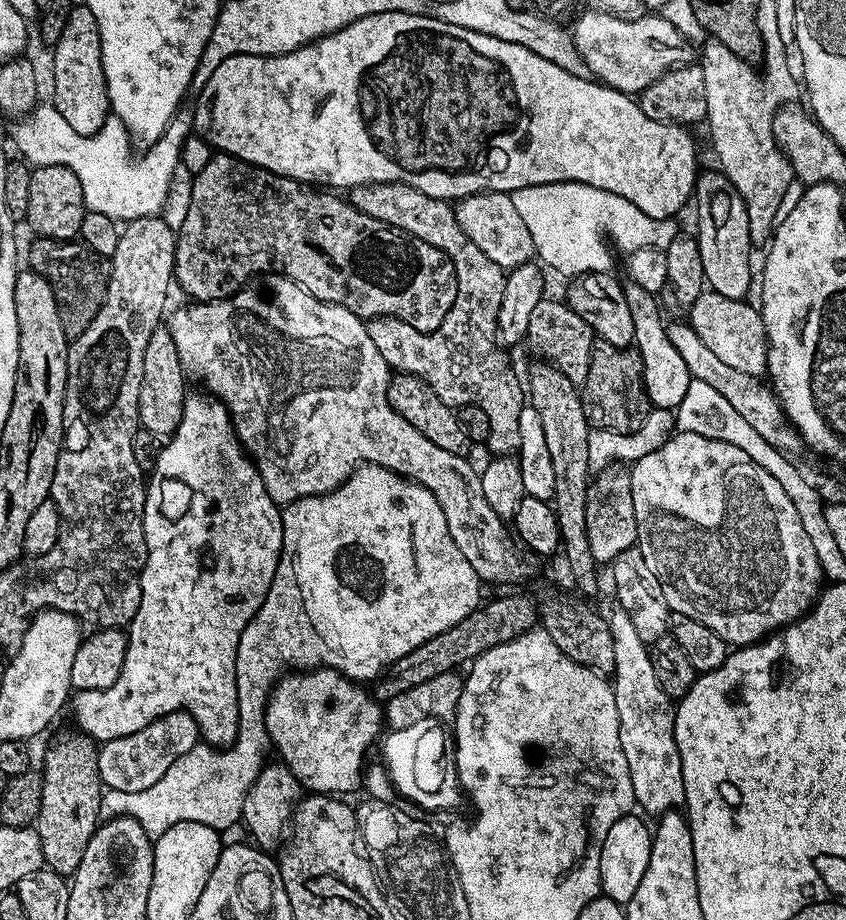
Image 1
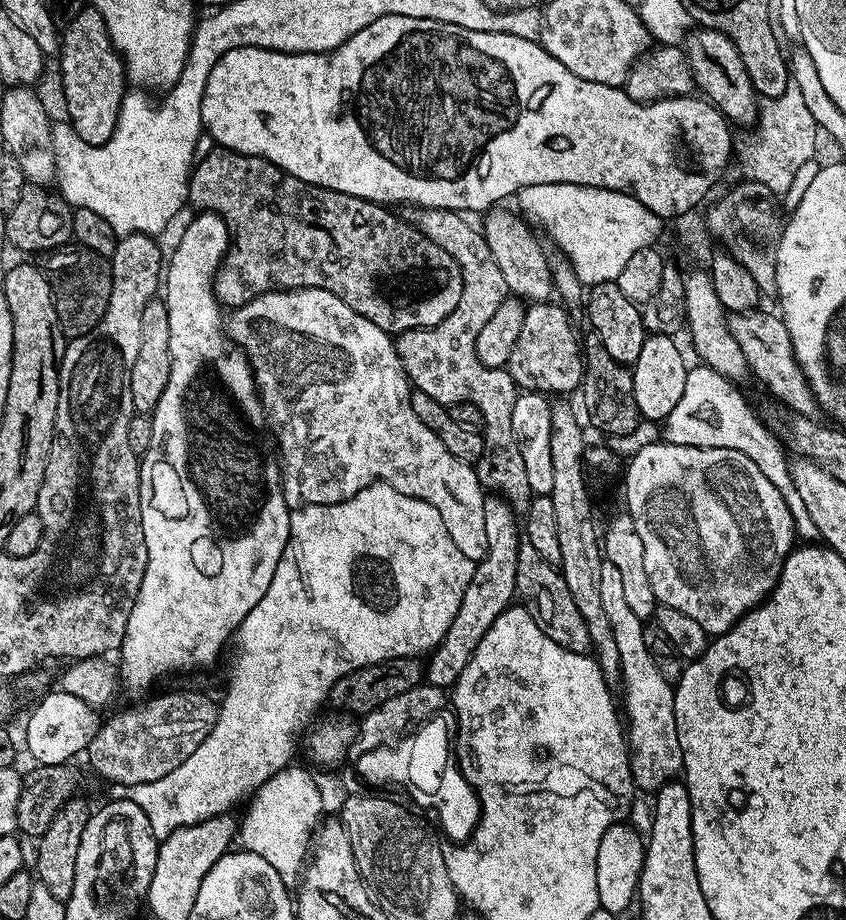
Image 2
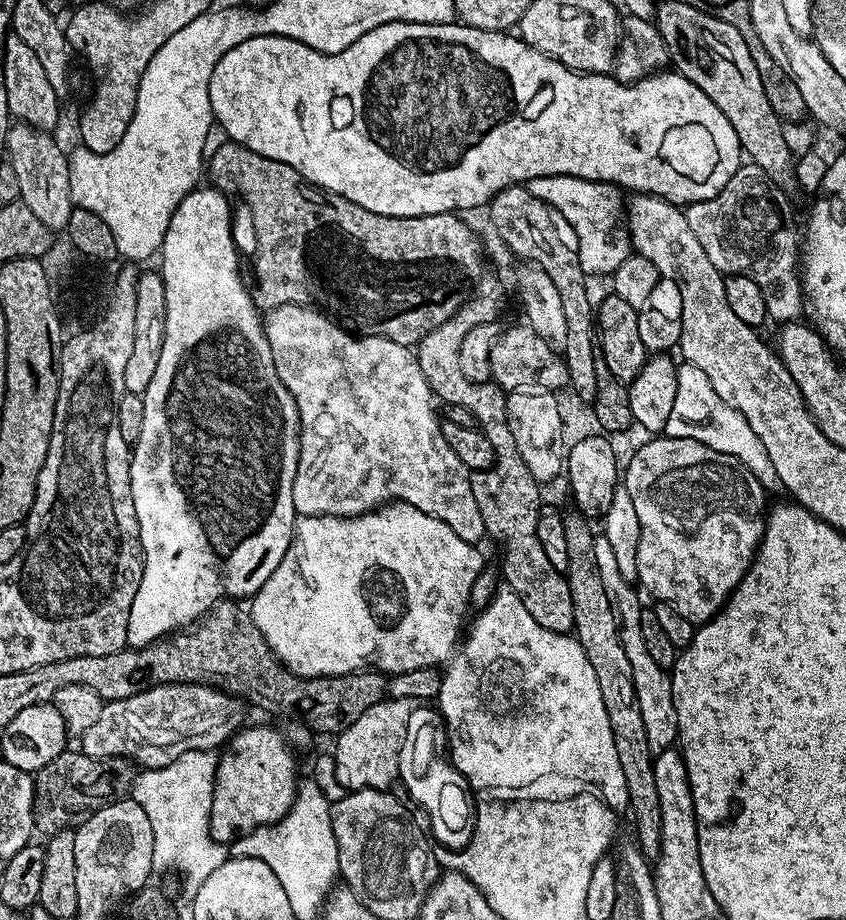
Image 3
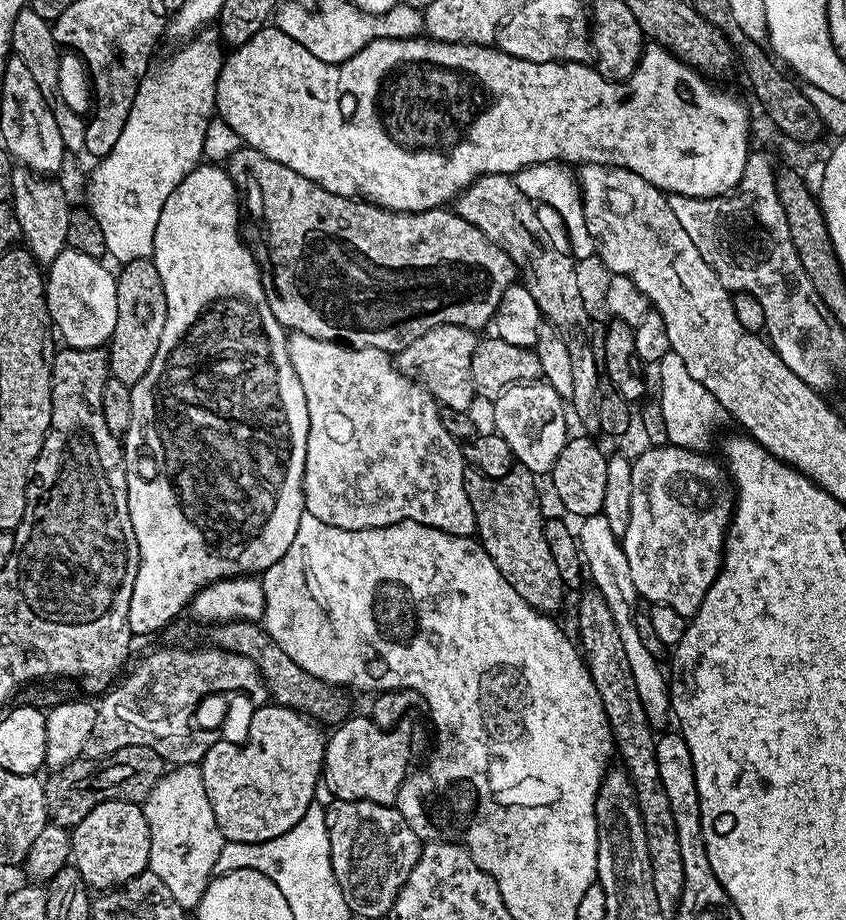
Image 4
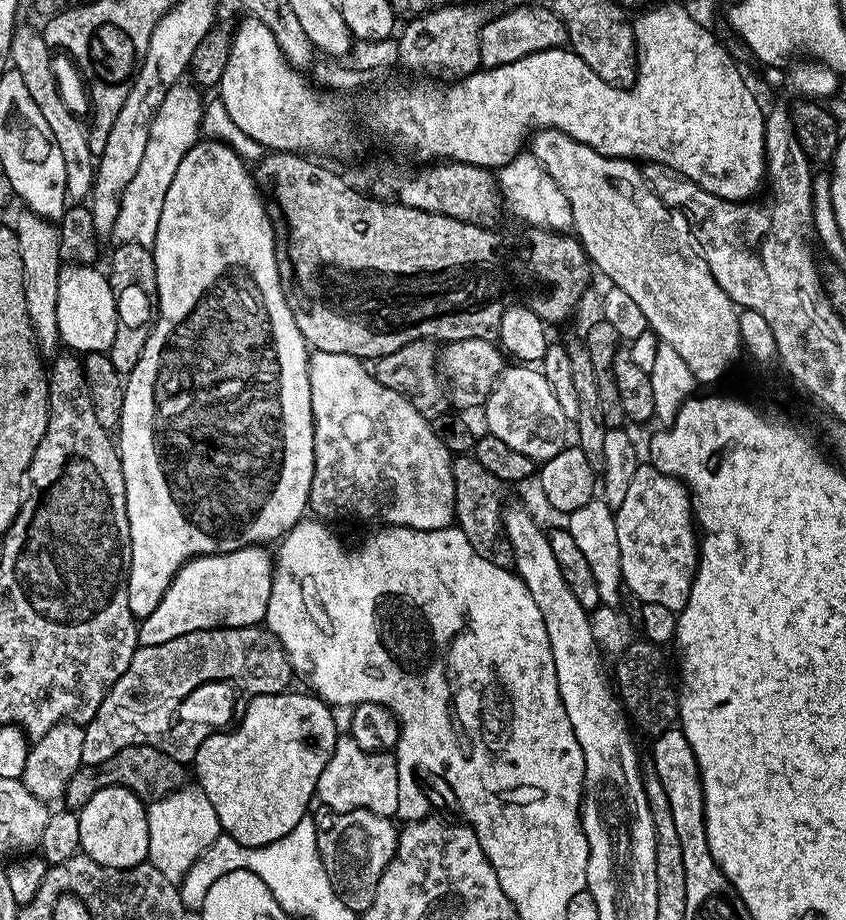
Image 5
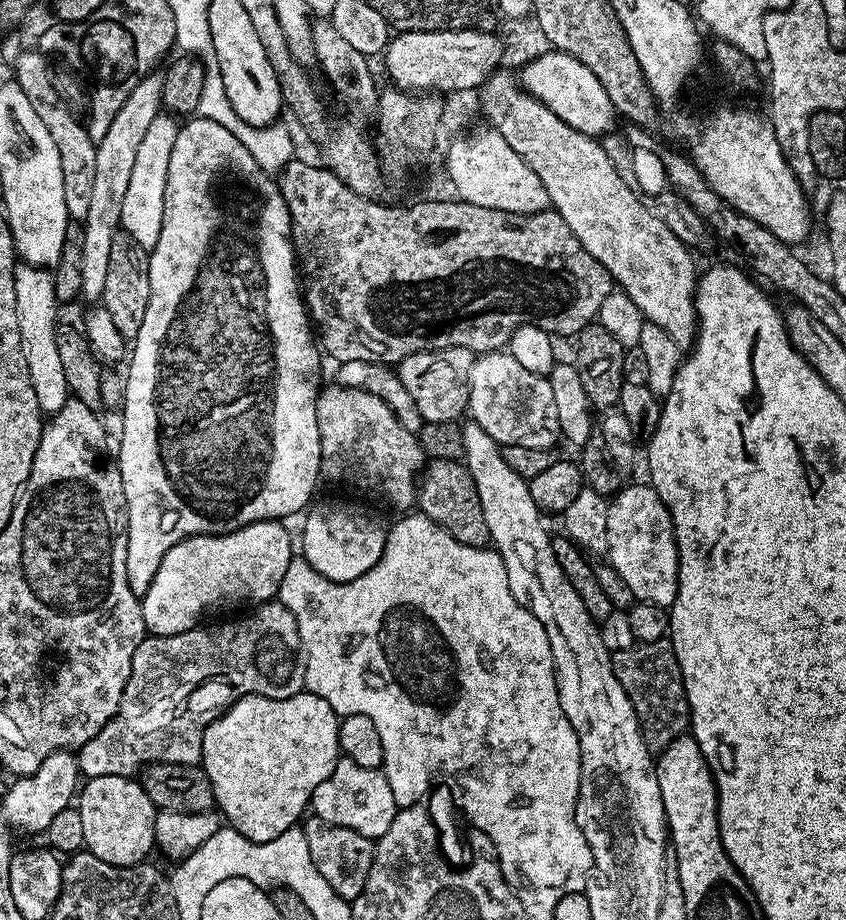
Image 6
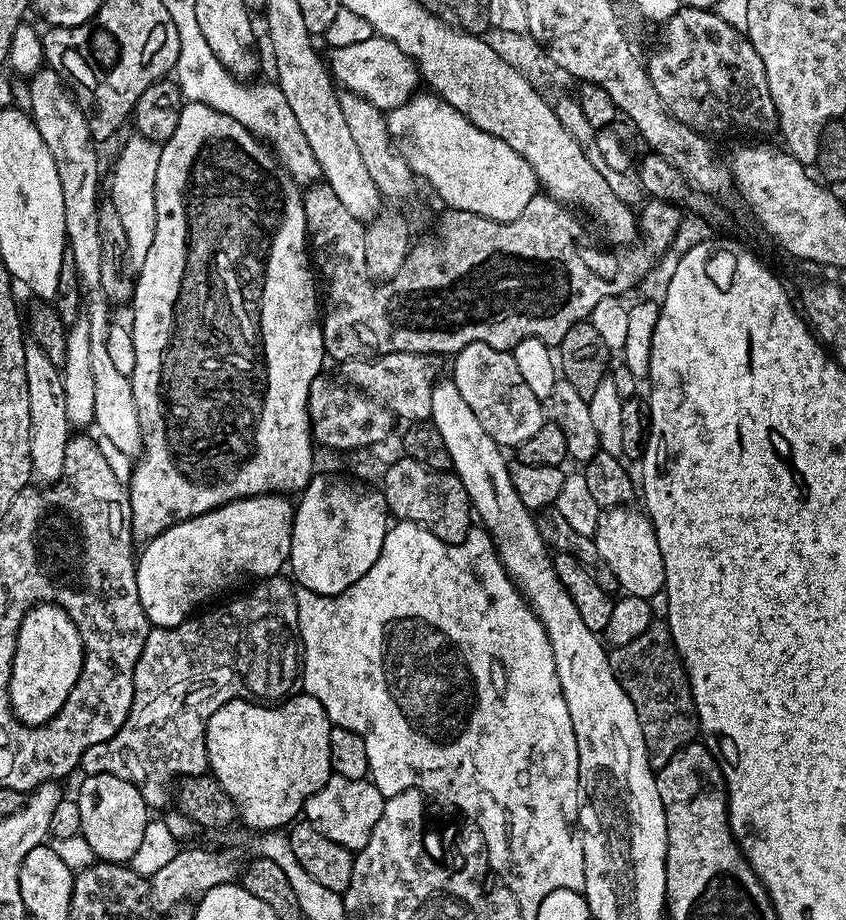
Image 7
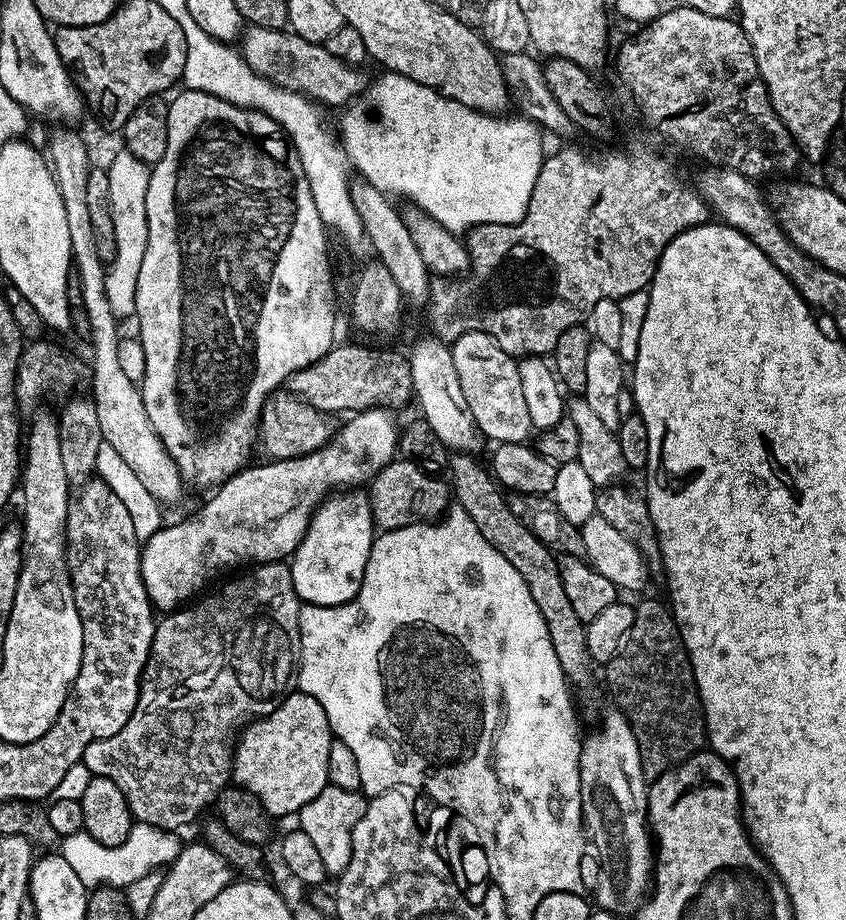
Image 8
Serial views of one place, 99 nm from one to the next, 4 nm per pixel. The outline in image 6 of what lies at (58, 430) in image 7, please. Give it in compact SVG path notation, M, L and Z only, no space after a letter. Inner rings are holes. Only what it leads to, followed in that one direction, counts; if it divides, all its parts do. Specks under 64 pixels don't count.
M17 263L14 270L14 302L18 302L18 334L22 334L22 354L26 354L26 366L30 370L30 382L34 382L38 406L45 414L62 410L64 403L70 399L70 393L58 352L58 303L53 273L47 268L36 268L33 264Z

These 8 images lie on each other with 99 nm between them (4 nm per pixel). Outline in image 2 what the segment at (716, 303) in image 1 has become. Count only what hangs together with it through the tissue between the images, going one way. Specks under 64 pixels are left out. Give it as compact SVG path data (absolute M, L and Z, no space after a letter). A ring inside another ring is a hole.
M736 310L728 316L730 334L742 346L742 354L746 358L749 371L784 404L789 404L793 413L801 416L815 417L818 405L812 395L812 387L804 376L800 364L796 361L794 346L790 342L790 334L786 330L783 319L779 315L771 316L761 310Z

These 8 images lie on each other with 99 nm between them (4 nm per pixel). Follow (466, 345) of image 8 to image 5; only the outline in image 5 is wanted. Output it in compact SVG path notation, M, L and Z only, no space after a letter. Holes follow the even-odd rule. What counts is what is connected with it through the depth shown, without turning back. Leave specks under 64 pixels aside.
M508 366L501 372L492 393L482 405L484 424L494 438L502 438L506 446L526 454L534 461L543 462L554 458L554 454L566 447L570 436L570 421L562 414L550 382L546 382L543 371L536 372L532 366Z

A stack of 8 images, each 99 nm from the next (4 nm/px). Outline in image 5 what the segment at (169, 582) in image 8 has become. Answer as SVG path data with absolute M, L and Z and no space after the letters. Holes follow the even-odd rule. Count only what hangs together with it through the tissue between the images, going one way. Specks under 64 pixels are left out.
M267 547L239 548L233 552L223 552L217 556L196 556L188 560L173 578L162 602L138 624L139 647L158 646L162 642L170 642L170 638L182 638L182 634L190 634L198 630L211 628L254 628L264 624L264 615L270 606L270 590L272 589L272 569L274 556Z

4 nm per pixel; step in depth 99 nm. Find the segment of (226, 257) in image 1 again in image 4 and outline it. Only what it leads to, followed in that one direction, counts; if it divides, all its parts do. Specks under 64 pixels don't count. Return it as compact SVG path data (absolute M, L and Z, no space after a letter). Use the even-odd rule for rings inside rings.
M242 146L233 156L227 157L226 171L242 193L247 207L249 204L260 211L260 220L264 223L264 240L268 243L268 257L262 260L263 267L267 269L262 275L262 286L266 290L270 310L274 310L274 318L278 318L278 322L286 330L310 334L310 338L319 340L335 340L354 348L377 348L395 354L410 346L414 338L422 338L426 330L434 330L434 326L457 324L473 330L481 330L487 324L489 327L493 323L502 294L510 285L517 283L518 269L515 262L494 242L490 242L490 238L486 238L482 230L447 207L431 208L425 212L392 212L389 208L380 208L377 204L360 199L360 208L356 208L356 198L330 194L330 190L310 182L310 178L302 178L302 174L290 170L290 166L282 166L282 162L274 162L274 158L266 158L266 154L247 146Z

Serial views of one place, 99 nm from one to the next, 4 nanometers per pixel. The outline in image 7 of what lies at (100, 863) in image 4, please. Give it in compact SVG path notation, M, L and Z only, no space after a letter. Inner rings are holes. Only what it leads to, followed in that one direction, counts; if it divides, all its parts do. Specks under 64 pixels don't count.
M114 774L85 775L82 780L80 793L74 796L78 810L82 810L80 835L89 843L97 861L127 865L142 846L143 835L150 823L150 807L143 800L138 786Z

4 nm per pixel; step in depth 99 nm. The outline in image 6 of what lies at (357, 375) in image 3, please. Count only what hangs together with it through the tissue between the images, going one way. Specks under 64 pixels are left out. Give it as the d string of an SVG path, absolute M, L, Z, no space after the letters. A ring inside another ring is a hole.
M331 387L316 398L321 477L381 496L392 508L411 509L408 507L416 504L418 477L426 464L419 435L406 430L382 398L361 388Z

